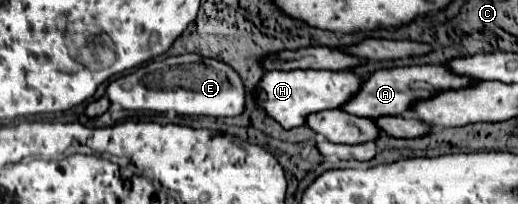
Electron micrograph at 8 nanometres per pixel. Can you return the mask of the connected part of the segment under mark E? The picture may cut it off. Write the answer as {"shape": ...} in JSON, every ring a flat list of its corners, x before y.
{"shape":[[195,53,151,61,111,81,105,89,111,105,121,105,127,111,175,111,179,115,211,115,235,117,243,111,245,89,239,75,225,63,205,59]]}

